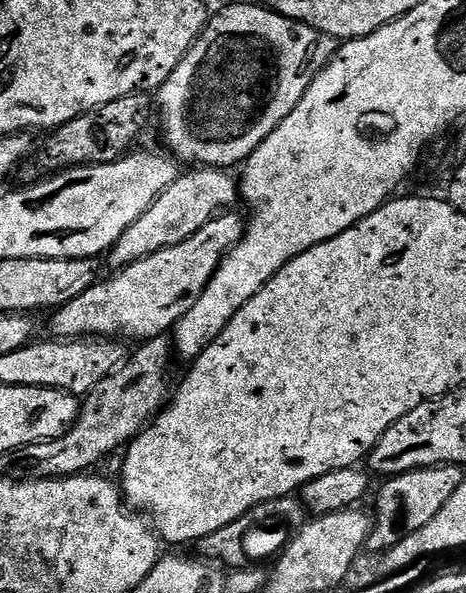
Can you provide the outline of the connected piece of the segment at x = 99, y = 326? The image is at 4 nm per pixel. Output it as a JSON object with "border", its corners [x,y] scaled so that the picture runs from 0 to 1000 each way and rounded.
{"border":[[[474,358],[453,368],[416,398],[251,454],[242,469],[208,472],[176,499],[159,499],[139,516],[109,524],[112,563],[120,573],[159,570],[236,570],[315,573],[358,565],[378,541],[433,499],[451,465],[483,428],[511,413],[524,396],[528,374],[506,358]]]}

